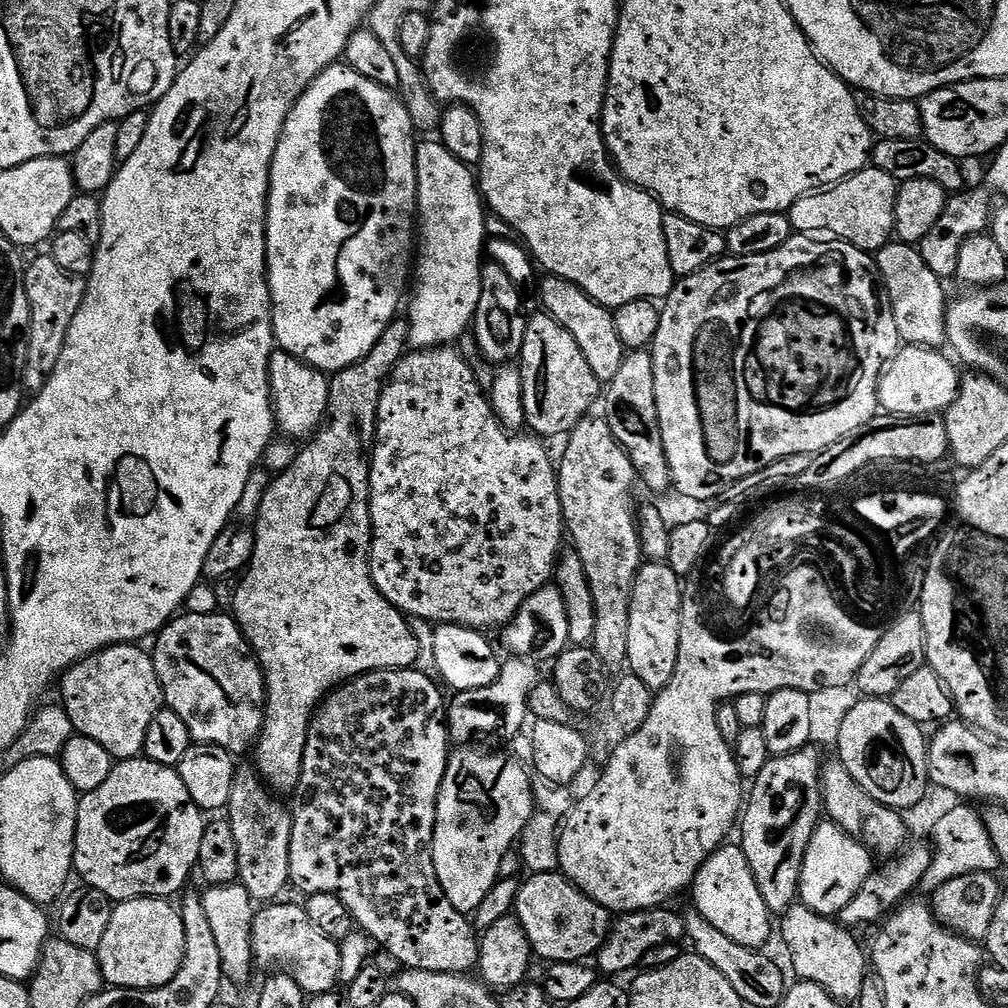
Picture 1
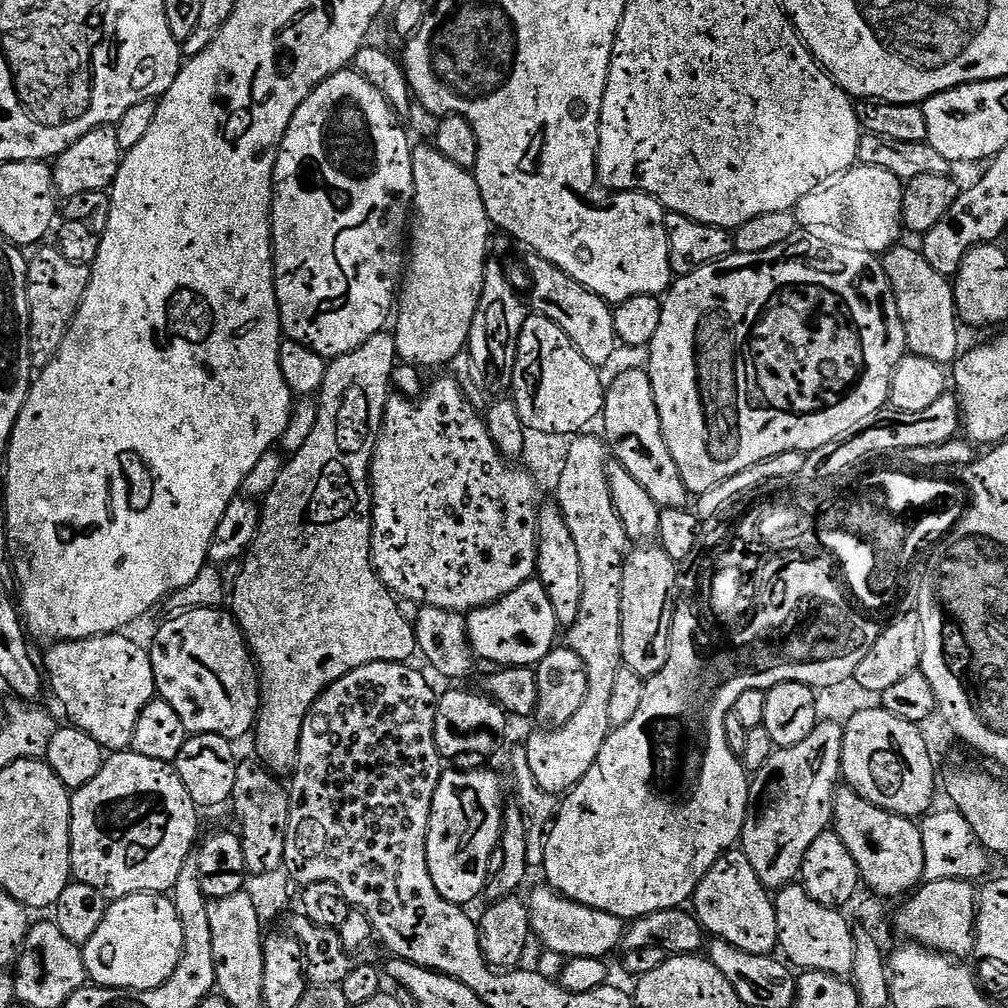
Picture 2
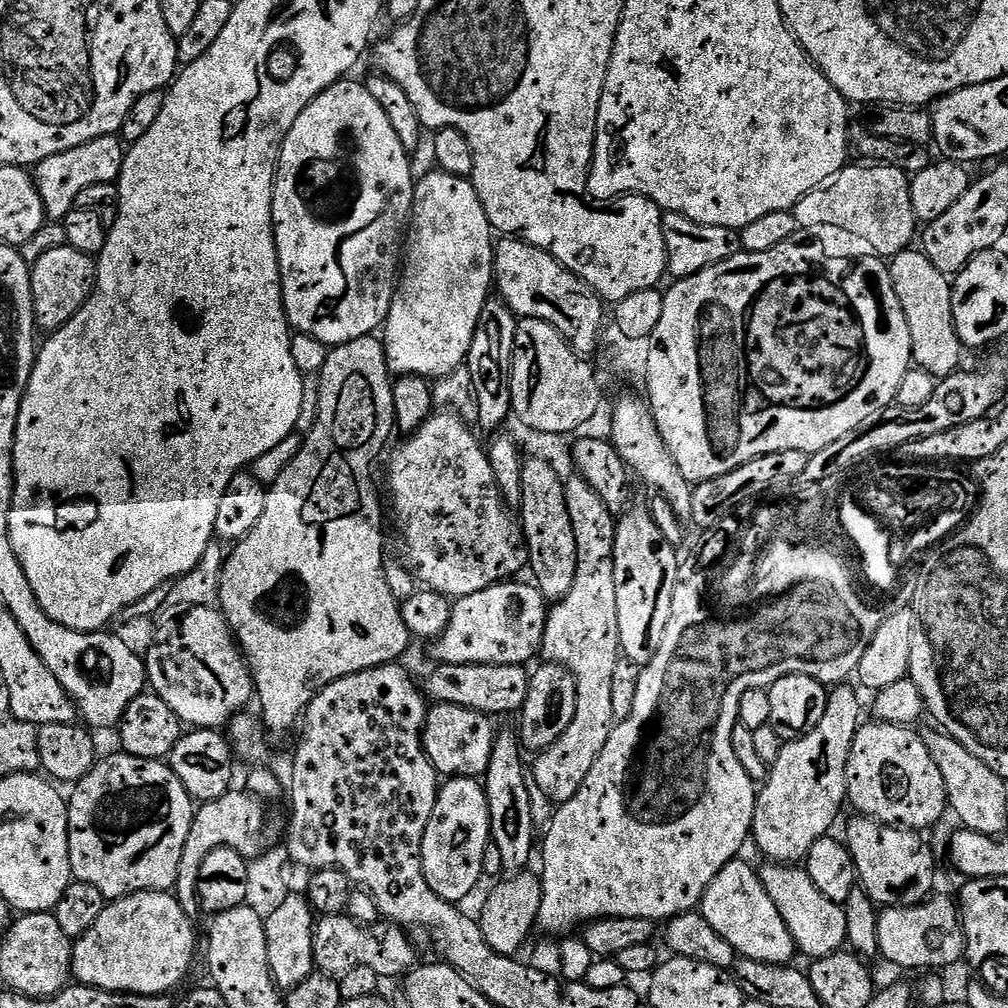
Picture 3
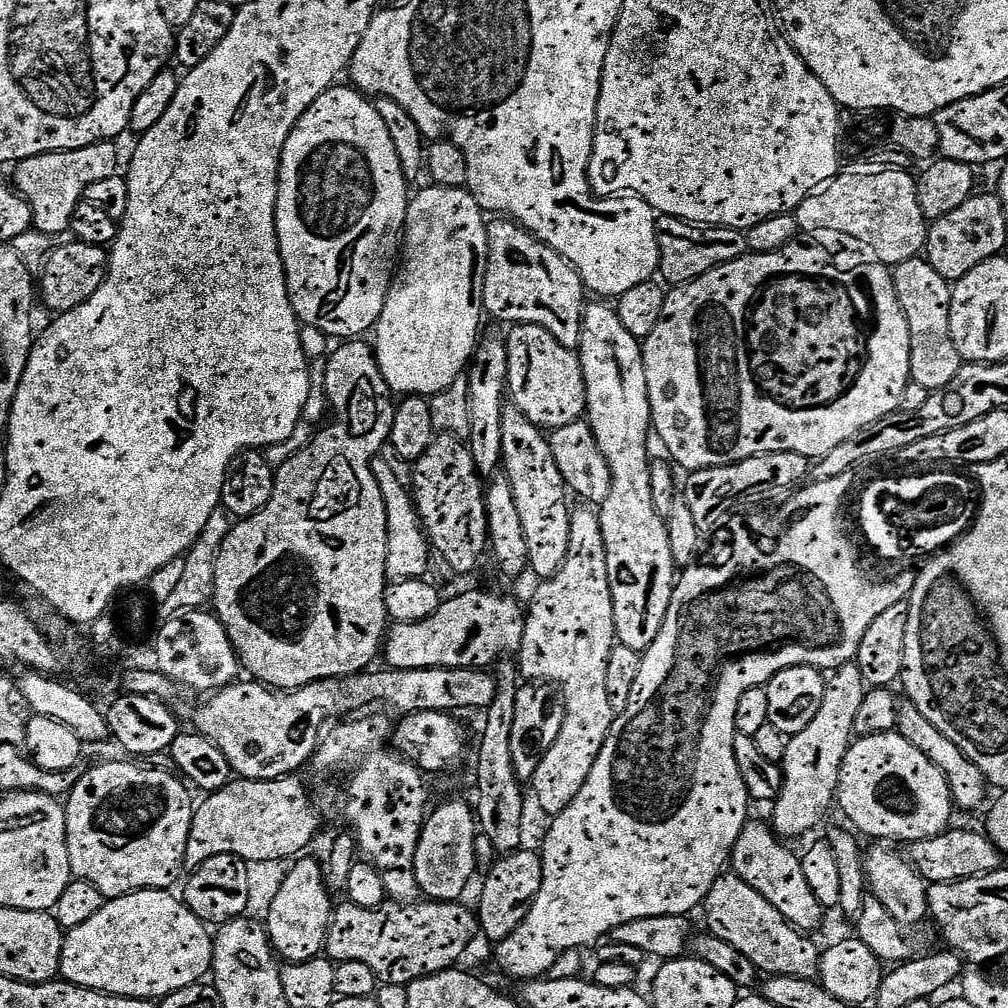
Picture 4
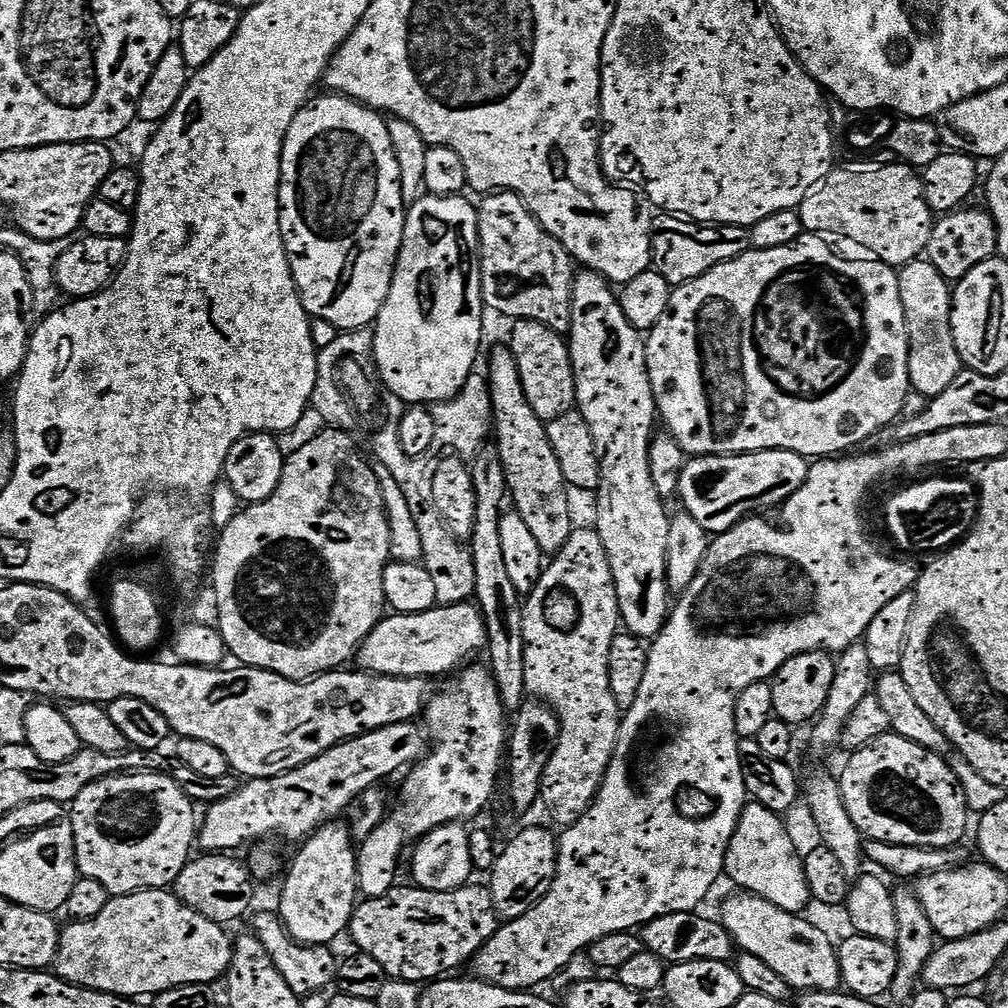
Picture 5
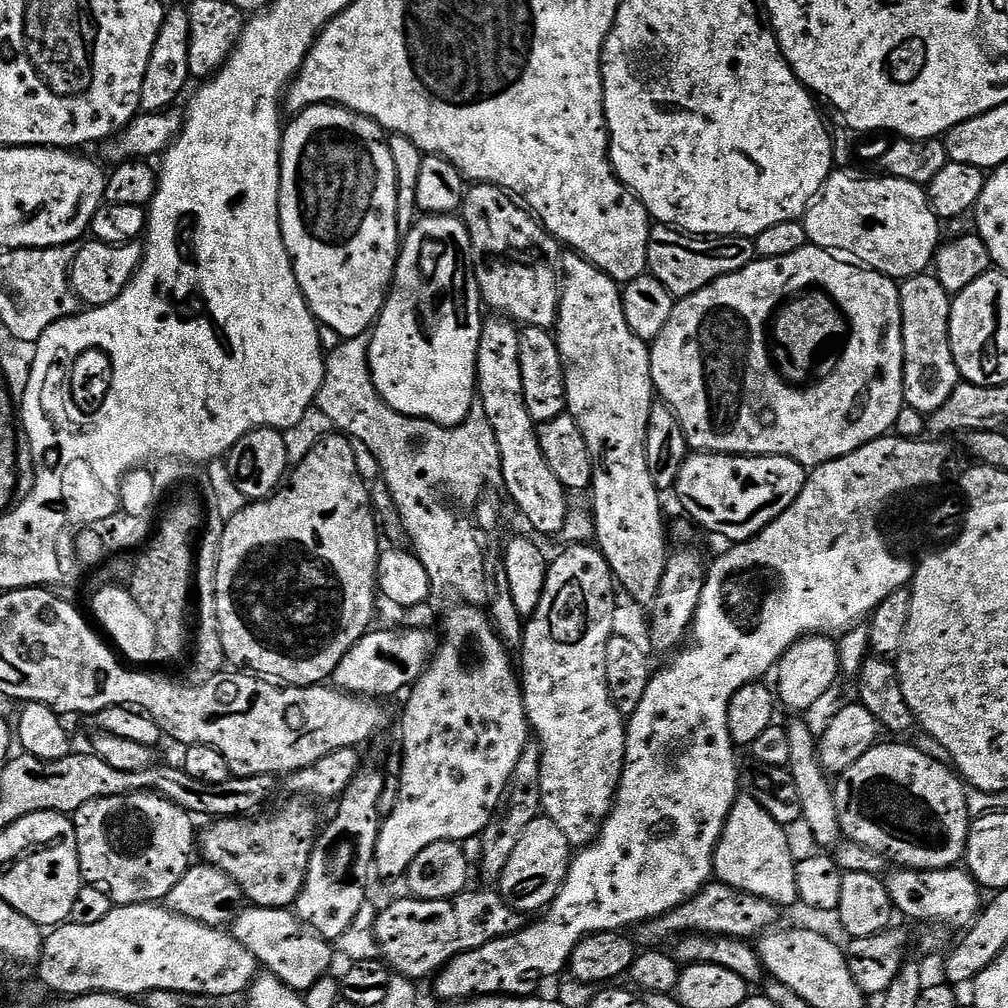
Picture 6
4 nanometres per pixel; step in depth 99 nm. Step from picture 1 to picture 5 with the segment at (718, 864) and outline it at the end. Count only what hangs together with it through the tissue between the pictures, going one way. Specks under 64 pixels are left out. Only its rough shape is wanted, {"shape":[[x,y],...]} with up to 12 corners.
{"shape":[[736,894],[718,919],[793,990],[841,987],[838,948],[803,915]]}

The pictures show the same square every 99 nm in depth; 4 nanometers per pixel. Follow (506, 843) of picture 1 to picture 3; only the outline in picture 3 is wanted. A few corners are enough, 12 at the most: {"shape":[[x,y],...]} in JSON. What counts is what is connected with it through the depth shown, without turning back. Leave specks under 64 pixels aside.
{"shape":[[448,778],[422,870],[459,905],[482,880],[490,812],[476,778]]}

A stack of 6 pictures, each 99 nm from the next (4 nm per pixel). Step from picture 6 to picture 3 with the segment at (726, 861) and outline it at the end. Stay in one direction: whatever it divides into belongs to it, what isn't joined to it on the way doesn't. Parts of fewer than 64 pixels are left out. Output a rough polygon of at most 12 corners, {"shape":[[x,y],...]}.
{"shape":[[803,867],[759,869],[799,955],[813,961],[848,938],[843,903]]}

